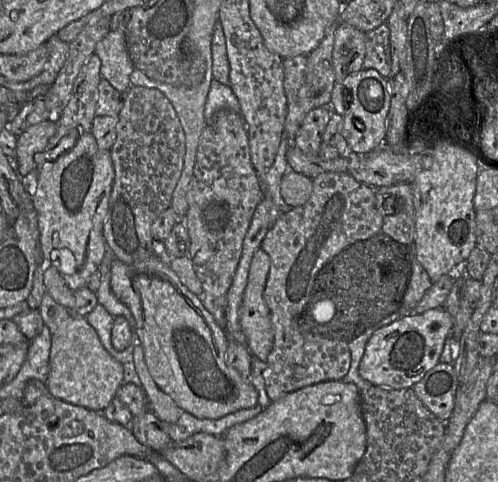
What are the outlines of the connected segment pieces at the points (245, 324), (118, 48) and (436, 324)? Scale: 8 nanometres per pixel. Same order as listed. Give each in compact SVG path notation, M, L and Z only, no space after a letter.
M259 248L252 258L239 311L240 326L251 355L266 362L273 348L274 331L264 290L270 270L269 255Z
M111 30L96 44L94 54L101 60L101 76L116 90L128 91L135 66L127 50L125 30Z
M441 308L423 314L405 315L377 330L368 340L359 364L359 375L374 386L411 388L438 362L447 337L452 333L454 318Z

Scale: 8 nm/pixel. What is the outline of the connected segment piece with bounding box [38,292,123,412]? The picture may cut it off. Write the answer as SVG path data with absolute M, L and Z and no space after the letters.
M46 292L38 308L44 324L51 333L51 350L49 374L46 387L51 396L96 412L102 412L116 395L123 383L123 366L115 360L102 346L96 331L88 324L86 318L76 316L65 307L56 303Z

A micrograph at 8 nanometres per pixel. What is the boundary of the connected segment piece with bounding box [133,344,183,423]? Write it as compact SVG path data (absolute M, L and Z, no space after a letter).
M136 344L133 349L133 363L141 387L148 398L149 410L162 422L177 422L183 411L154 382L144 360L143 348L139 344Z

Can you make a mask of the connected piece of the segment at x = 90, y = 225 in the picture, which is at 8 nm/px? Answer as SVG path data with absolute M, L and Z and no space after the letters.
M91 132L80 136L74 147L52 162L44 163L36 172L35 180L30 180L27 191L37 212L42 260L48 261L47 267L56 268L67 287L76 291L86 287L88 278L99 272L101 262L109 250L103 236L104 220L108 211L115 171L110 150L101 150Z

